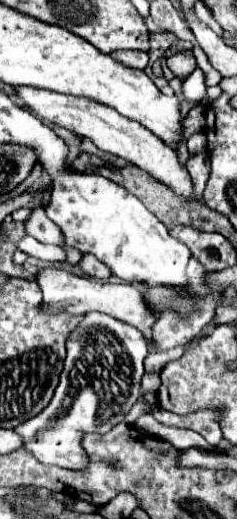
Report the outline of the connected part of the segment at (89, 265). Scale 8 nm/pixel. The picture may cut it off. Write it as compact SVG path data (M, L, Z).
M83 254L83 258L79 260L79 268L91 278L101 278L103 280L103 278L111 276L111 270L101 260L97 260L93 254Z

